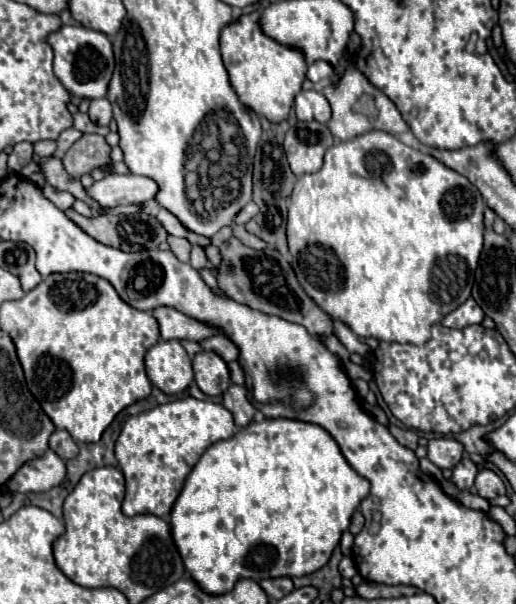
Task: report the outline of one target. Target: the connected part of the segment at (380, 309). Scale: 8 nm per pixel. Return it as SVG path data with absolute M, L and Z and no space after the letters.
M369 131L355 139L331 145L325 153L325 163L319 171L307 173L297 179L293 193L289 197L289 219L287 219L287 239L289 239L289 253L291 253L291 267L305 289L305 293L333 319L343 321L353 333L359 337L373 337L379 341L397 341L397 343L413 343L423 345L431 337L431 325L439 323L443 315L451 313L455 307L463 305L471 297L473 275L475 267L483 249L483 211L485 203L479 189L465 179L463 175L451 171L447 165L437 161L429 153L421 153L391 133L385 131Z

